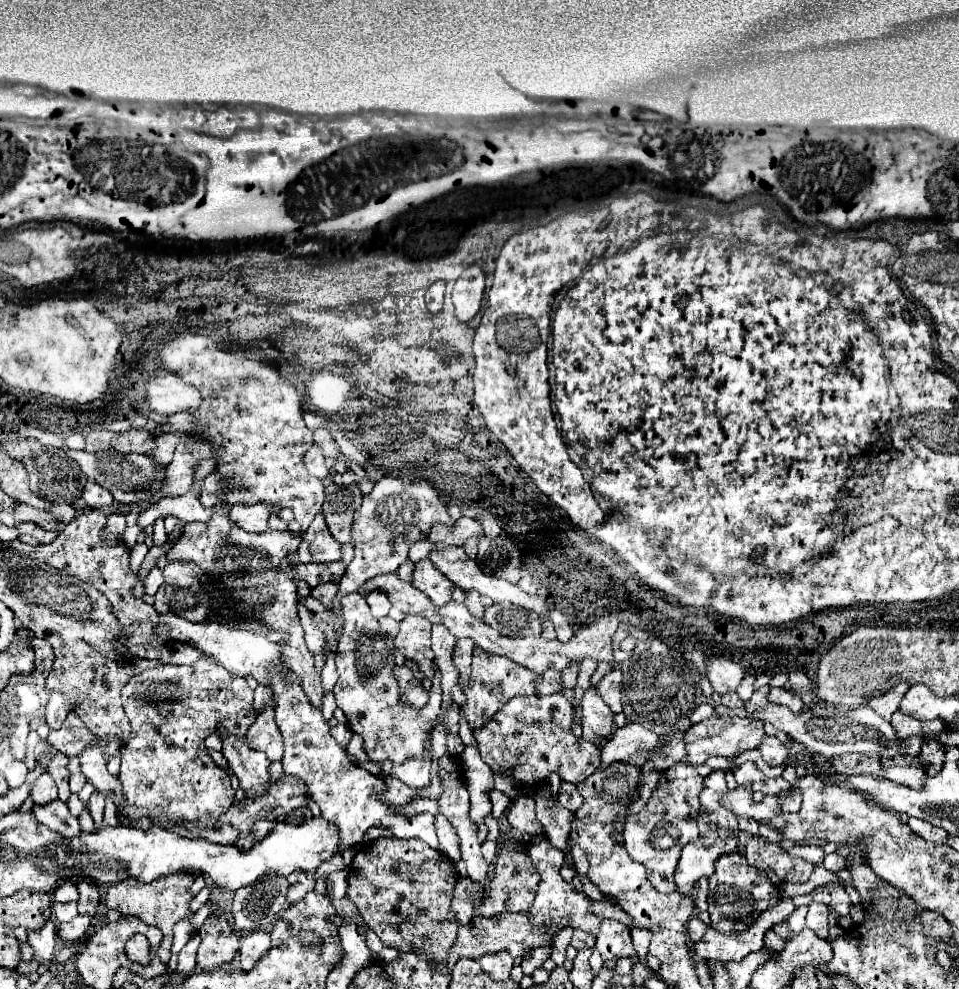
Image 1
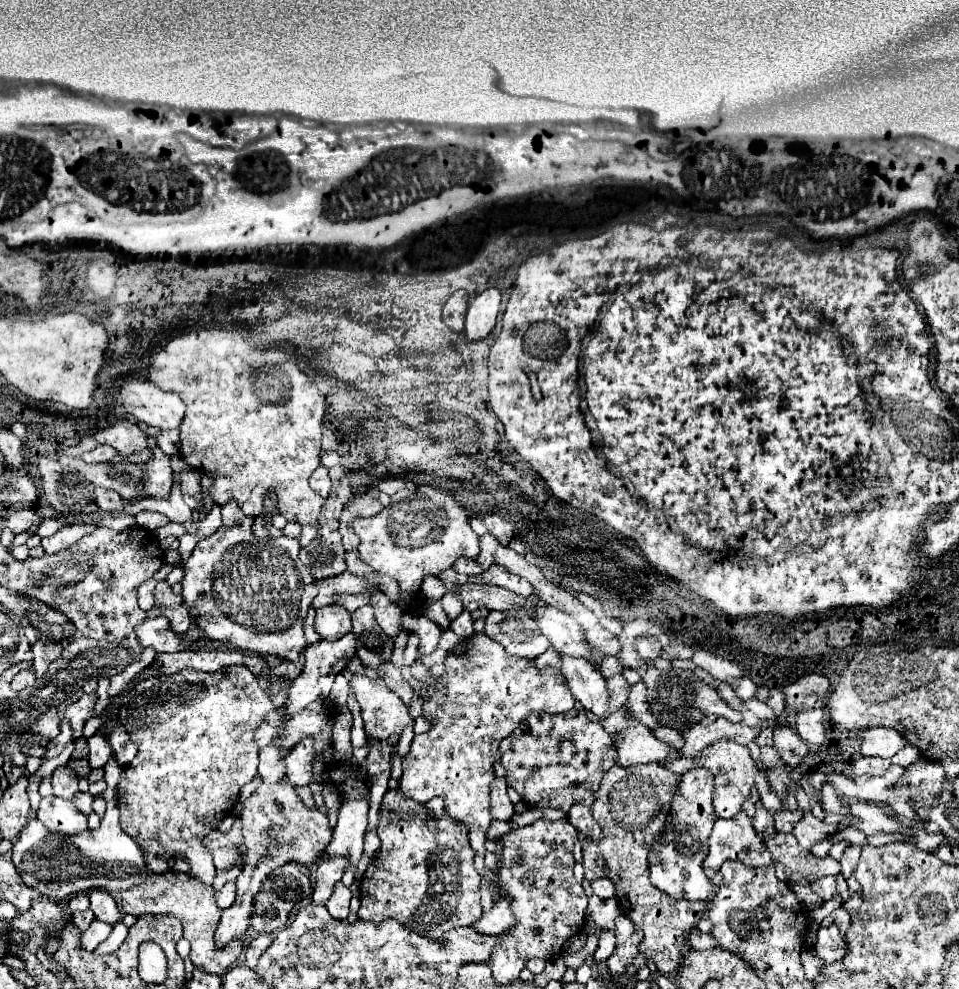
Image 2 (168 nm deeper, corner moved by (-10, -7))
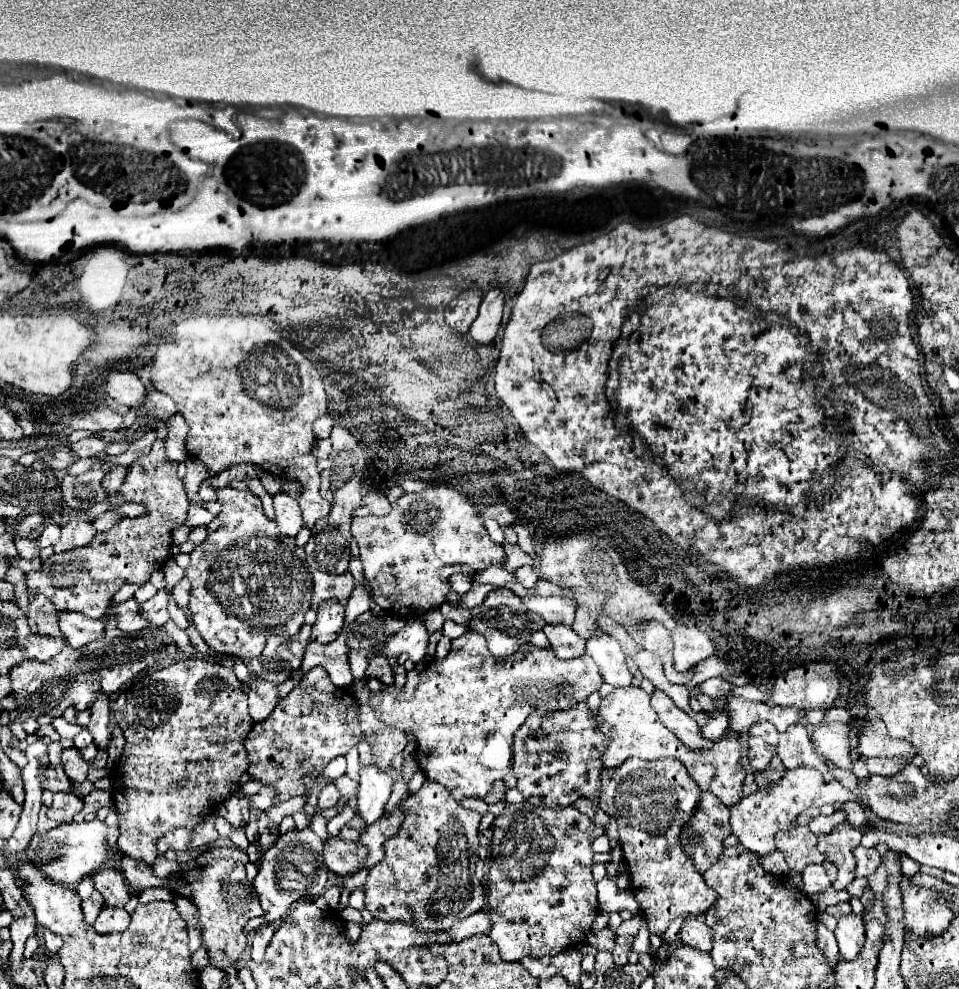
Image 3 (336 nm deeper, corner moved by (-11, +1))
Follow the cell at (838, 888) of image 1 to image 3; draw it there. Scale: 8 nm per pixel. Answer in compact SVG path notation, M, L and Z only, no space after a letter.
M809 864L809 866L803 870L803 892L805 892L807 896L825 890L829 884L831 884L831 880L829 880L829 876L827 876L827 872L825 872L823 866Z

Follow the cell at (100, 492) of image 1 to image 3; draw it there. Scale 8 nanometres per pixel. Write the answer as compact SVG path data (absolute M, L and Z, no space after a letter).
M113 466L113 468L105 474L105 478L103 478L103 488L105 488L109 494L115 494L115 492L121 488L127 470L129 470L129 466Z

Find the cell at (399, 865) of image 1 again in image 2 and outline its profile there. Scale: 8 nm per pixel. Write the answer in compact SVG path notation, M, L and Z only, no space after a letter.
M388 790L386 794L386 806L382 808L390 808L390 810L402 810L402 812L414 812L414 818L402 818L406 822L382 822L378 824L378 838L382 840L382 848L380 852L372 858L372 864L368 866L362 882L360 882L360 910L358 916L362 920L372 920L372 922L384 922L388 918L394 918L398 922L402 922L406 928L440 940L442 934L446 934L446 930L452 928L460 928L460 926L472 926L480 914L482 914L482 906L480 906L480 874L474 870L474 852L468 844L468 830L464 824L450 820L446 814L438 820L438 828L436 832L428 830L424 826L424 820L430 818L430 814L426 812L426 808L414 800L406 800L404 794L400 794L400 790Z

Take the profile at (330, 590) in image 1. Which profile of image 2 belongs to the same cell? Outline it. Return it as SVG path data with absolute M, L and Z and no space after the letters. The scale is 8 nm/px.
M324 606L316 610L316 632L324 640L338 640L350 632L350 612L344 606Z

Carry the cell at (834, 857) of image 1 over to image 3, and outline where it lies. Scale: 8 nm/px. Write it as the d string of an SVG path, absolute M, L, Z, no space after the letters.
M863 846L855 848L855 860L857 860L857 876L861 878L871 876L881 864L879 852L875 848L863 848Z

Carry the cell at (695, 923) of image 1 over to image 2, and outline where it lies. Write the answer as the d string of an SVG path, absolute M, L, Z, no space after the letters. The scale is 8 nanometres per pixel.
M692 930L688 942L690 942L690 948L692 948L692 950L710 950L710 948L716 946L714 936L712 936L712 934L704 934L704 932L700 932L700 930Z

